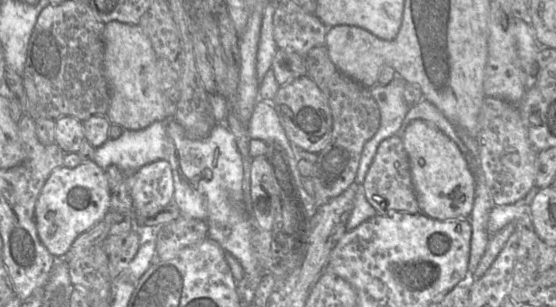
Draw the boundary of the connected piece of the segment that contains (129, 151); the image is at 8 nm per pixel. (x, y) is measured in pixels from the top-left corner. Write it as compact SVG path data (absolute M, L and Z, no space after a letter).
M167 117L164 121L155 121L141 130L124 129L120 137L117 139L109 138L105 143L96 148L94 162L104 171L110 165L116 165L122 171L126 171L137 170L156 160L168 160L169 141L167 125L170 119L174 119L174 117Z

